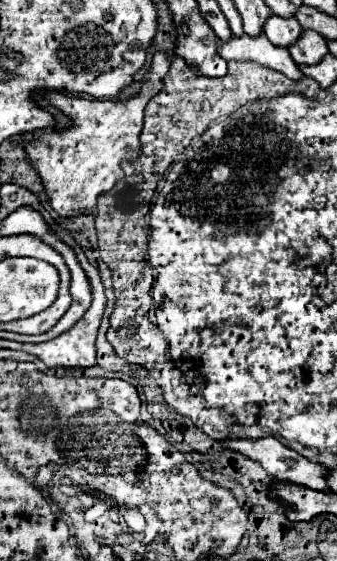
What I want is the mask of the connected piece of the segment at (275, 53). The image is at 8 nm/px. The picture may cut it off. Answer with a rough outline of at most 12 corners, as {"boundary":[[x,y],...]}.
{"boundary":[[263,34],[217,44],[225,60],[253,60],[287,78],[301,70],[283,46]]}

